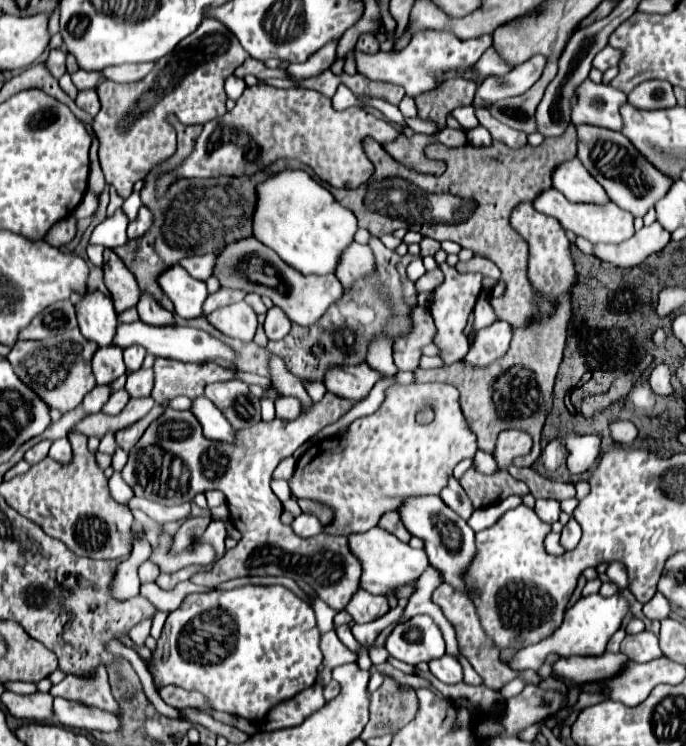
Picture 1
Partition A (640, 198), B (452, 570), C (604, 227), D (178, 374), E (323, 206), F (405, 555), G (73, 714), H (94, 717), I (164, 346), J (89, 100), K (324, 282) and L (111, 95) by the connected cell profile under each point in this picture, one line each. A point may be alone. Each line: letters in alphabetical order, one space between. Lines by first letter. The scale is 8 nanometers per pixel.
A
B
C
D
E
F
G H
I
J
K
L

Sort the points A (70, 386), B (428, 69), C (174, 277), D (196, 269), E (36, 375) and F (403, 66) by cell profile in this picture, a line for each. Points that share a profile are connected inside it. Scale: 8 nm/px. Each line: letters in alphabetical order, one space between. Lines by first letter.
A E
B F
C
D

